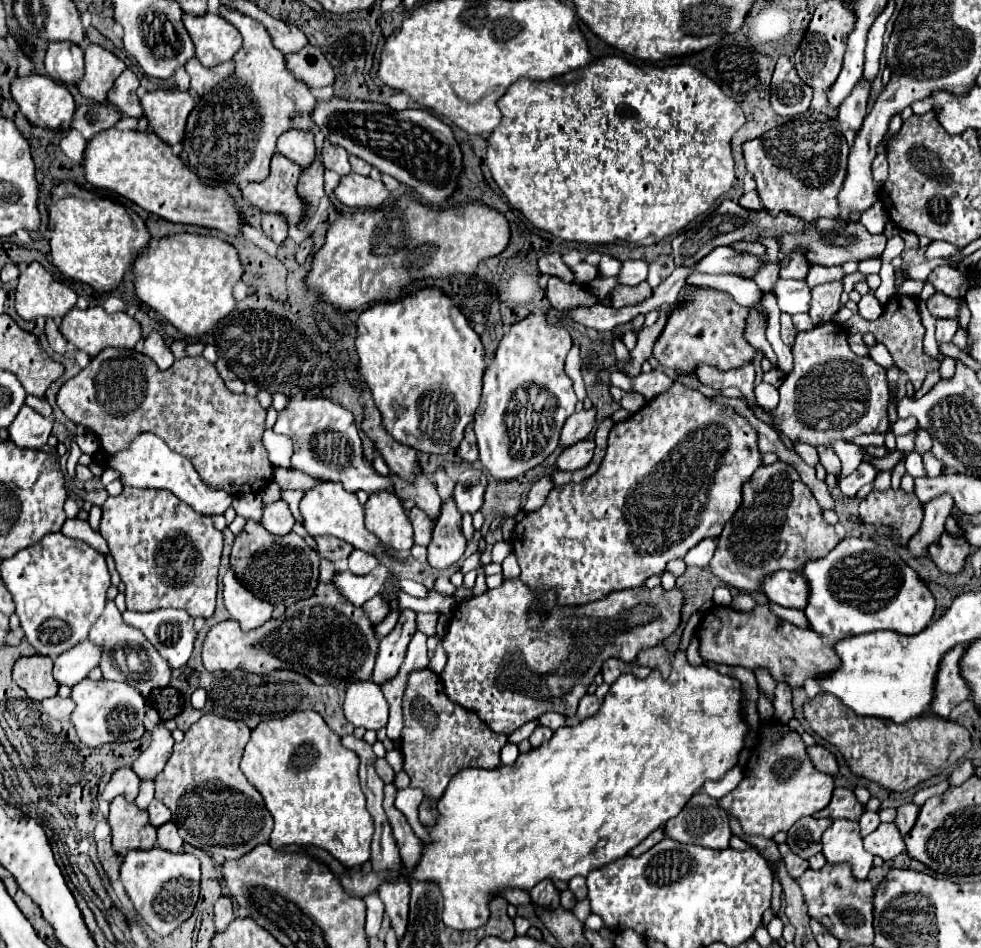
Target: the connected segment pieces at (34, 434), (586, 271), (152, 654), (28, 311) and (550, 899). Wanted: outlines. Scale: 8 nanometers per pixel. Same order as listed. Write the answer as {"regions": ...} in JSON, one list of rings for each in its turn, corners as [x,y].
{"regions":[[[[23,406],[15,416],[13,426],[9,426],[9,438],[19,448],[40,449],[47,443],[52,433],[53,422],[29,406]]],[[[579,262],[573,268],[573,272],[575,272],[575,282],[581,282],[581,284],[589,284],[597,276],[597,268],[587,262]]],[[[107,602],[103,614],[97,618],[97,622],[93,624],[93,628],[89,630],[89,640],[93,644],[101,644],[101,648],[105,648],[105,652],[101,654],[99,660],[99,668],[103,672],[103,678],[107,680],[119,680],[119,682],[127,682],[129,686],[143,686],[143,688],[163,688],[169,684],[169,676],[171,676],[171,668],[167,666],[167,662],[159,656],[159,652],[147,642],[147,638],[137,632],[135,628],[129,628],[123,618],[121,612],[117,610],[115,602]]],[[[31,262],[19,274],[19,284],[15,290],[15,308],[23,320],[33,320],[39,316],[61,320],[75,306],[75,302],[77,302],[77,294],[69,286],[57,282],[39,262]]],[[[551,880],[539,882],[529,894],[531,894],[531,900],[535,906],[549,908],[549,910],[555,910],[559,906],[559,892]]]]}

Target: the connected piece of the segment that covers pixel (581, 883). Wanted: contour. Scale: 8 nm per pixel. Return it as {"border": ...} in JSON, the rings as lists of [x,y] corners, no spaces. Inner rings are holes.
{"border":[[[575,876],[569,881],[569,889],[573,892],[574,897],[577,901],[584,900],[587,898],[587,884],[586,878],[582,876]]]}

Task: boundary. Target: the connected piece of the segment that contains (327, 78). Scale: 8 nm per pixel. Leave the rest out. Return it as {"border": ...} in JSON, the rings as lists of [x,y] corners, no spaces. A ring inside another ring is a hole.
{"border":[[[305,46],[301,52],[287,54],[285,60],[289,70],[309,88],[331,86],[335,80],[335,70],[331,62],[323,56],[321,48],[317,46]]]}

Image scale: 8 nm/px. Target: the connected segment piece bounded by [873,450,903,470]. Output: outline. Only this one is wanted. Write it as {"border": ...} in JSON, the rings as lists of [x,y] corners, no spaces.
{"border":[[[895,450],[893,454],[889,454],[889,456],[885,456],[885,458],[879,458],[879,460],[873,460],[873,462],[875,462],[875,466],[877,466],[879,470],[891,470],[901,458],[903,458],[903,454],[901,454],[899,450]]]}

